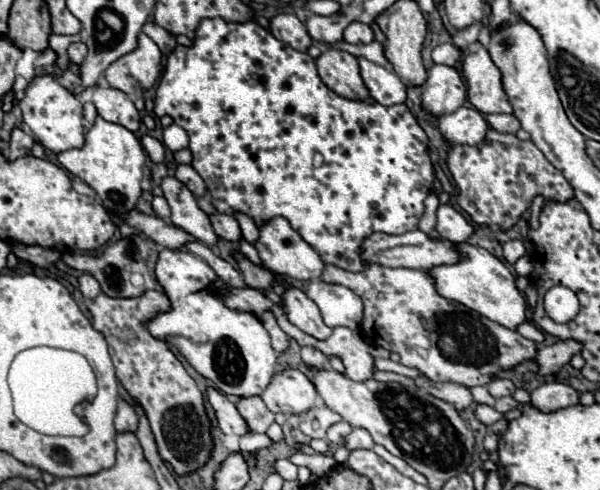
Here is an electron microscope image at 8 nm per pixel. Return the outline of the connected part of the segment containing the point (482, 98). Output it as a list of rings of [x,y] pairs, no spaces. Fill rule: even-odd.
[[[484,48],[462,58],[462,72],[468,86],[468,100],[474,108],[482,114],[512,114],[512,106],[502,88],[500,70],[494,66]]]

